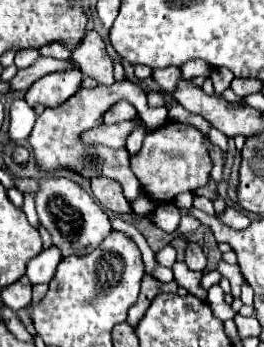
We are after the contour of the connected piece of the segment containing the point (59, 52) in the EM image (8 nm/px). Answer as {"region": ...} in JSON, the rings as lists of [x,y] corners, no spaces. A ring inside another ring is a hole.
{"region":[[[52,42],[52,44],[46,44],[42,50],[40,50],[42,56],[52,56],[52,58],[68,58],[70,56],[70,50],[60,42]]]}

